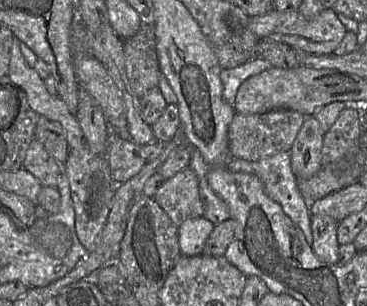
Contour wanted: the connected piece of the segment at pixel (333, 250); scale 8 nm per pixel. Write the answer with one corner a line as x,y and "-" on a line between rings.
328,215
311,216
312,250
327,264
338,264
340,246
337,240
338,224

